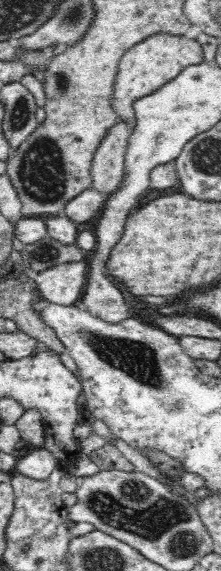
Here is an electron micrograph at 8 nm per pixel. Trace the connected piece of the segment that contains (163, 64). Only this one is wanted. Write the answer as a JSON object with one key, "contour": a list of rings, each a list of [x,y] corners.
{"contour":[[[160,31],[156,35],[150,35],[132,46],[122,57],[119,64],[118,74],[114,79],[114,95],[112,95],[112,106],[118,114],[119,119],[126,120],[134,126],[135,115],[132,102],[156,91],[162,84],[174,79],[186,67],[203,63],[202,44],[198,39],[186,37],[186,35],[171,35],[166,31]]]}

